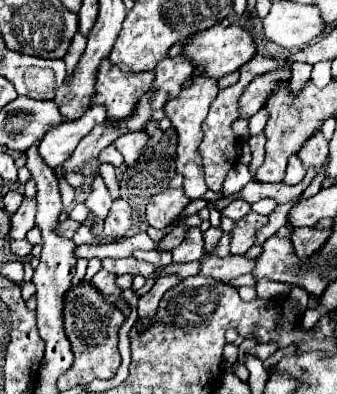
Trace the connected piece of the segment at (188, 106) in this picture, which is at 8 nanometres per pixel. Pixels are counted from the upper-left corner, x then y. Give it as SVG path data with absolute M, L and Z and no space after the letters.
M197 67L191 75L191 85L189 87L183 87L181 93L167 101L163 105L163 111L165 115L171 119L171 125L173 129L177 131L177 155L175 155L175 169L177 173L183 175L183 189L185 189L185 195L189 199L199 199L205 191L207 191L207 185L205 185L205 179L203 179L203 167L201 167L201 157L199 157L199 143L203 139L203 131L201 131L201 123L205 121L207 113L209 113L209 105L213 103L213 99L217 97L219 93L219 87L217 87L217 81L211 79L211 77L205 77L203 75L203 67Z

